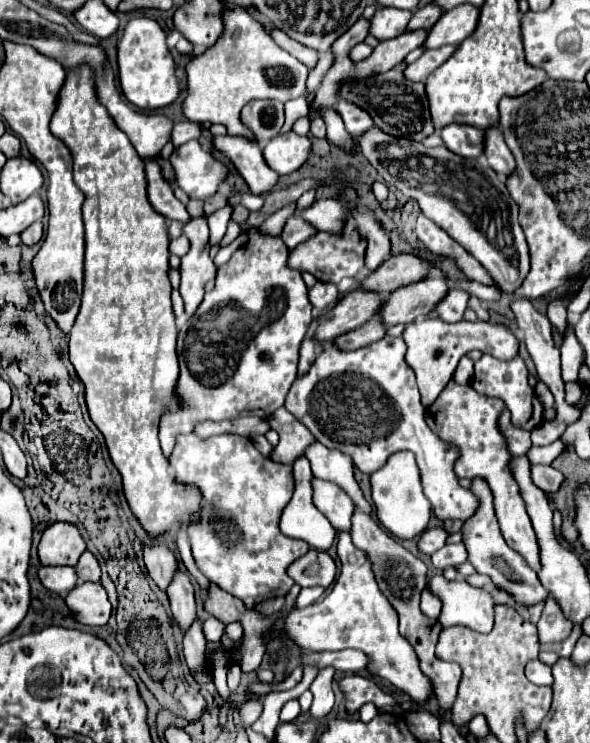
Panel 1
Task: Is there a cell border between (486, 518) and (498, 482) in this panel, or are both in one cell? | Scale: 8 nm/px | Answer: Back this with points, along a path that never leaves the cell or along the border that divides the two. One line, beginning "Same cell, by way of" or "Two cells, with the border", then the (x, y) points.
Two cells, with the border (471, 479), (481, 477), (487, 481), (494, 496), (499, 526), (507, 546), (516, 550), (537, 573)

